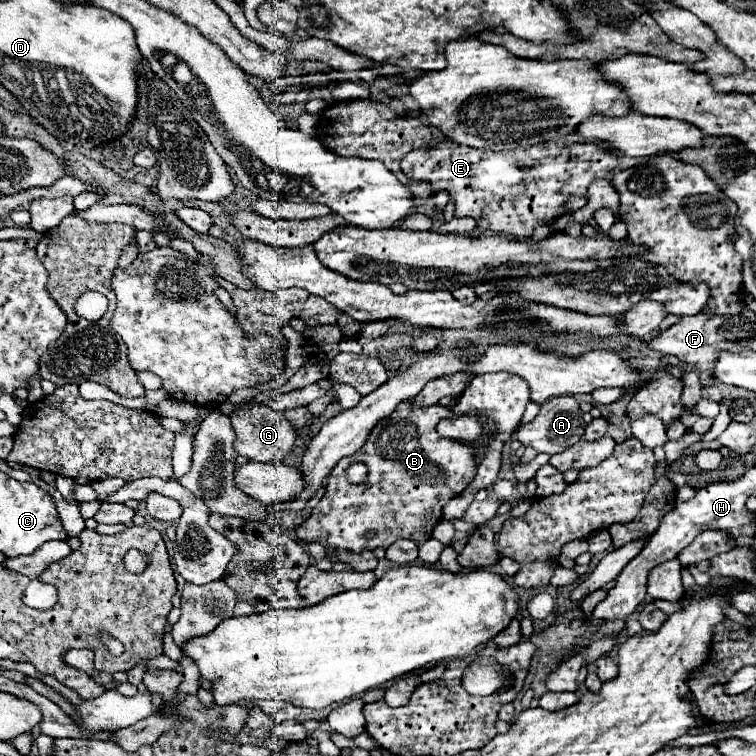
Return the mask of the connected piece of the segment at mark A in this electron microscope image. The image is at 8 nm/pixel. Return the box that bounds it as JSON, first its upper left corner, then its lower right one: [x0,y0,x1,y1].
[514,396,586,454]

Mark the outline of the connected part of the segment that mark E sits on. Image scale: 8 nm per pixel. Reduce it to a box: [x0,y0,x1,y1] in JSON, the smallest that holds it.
[400,140,618,238]

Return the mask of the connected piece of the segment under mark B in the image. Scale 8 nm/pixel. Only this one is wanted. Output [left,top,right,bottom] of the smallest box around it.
[296,400,476,554]

